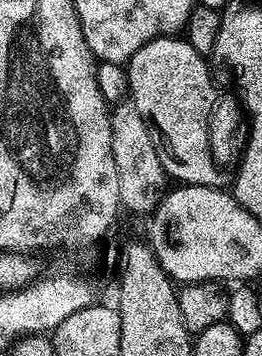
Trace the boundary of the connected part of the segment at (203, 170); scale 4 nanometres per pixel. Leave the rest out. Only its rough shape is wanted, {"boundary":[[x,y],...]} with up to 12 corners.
{"boundary":[[186,37],[126,63],[167,175],[219,186],[207,110],[217,86]]}

